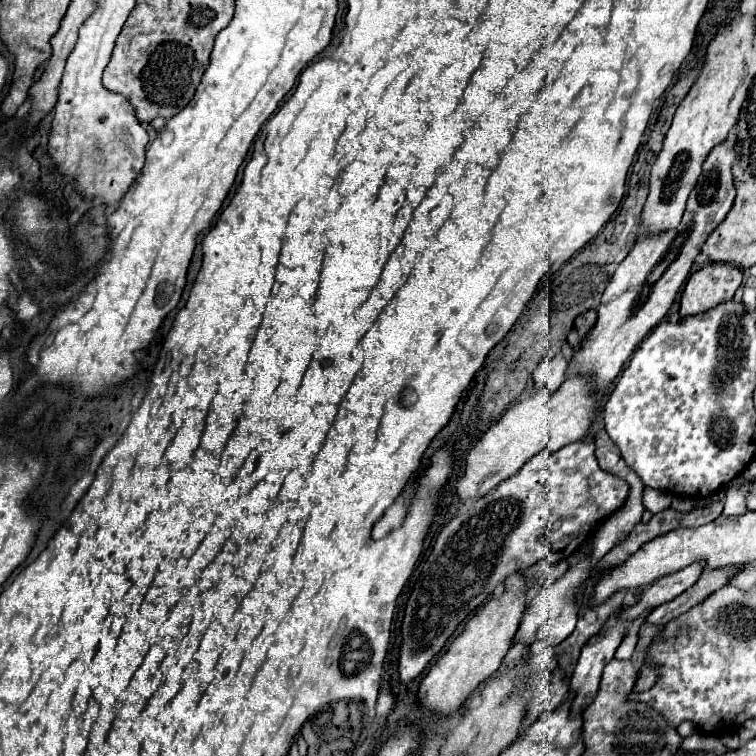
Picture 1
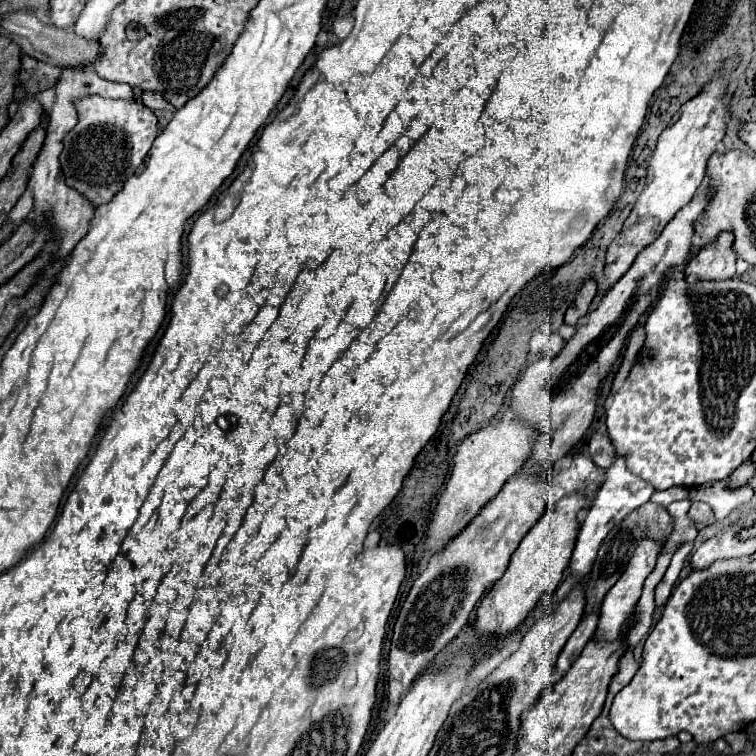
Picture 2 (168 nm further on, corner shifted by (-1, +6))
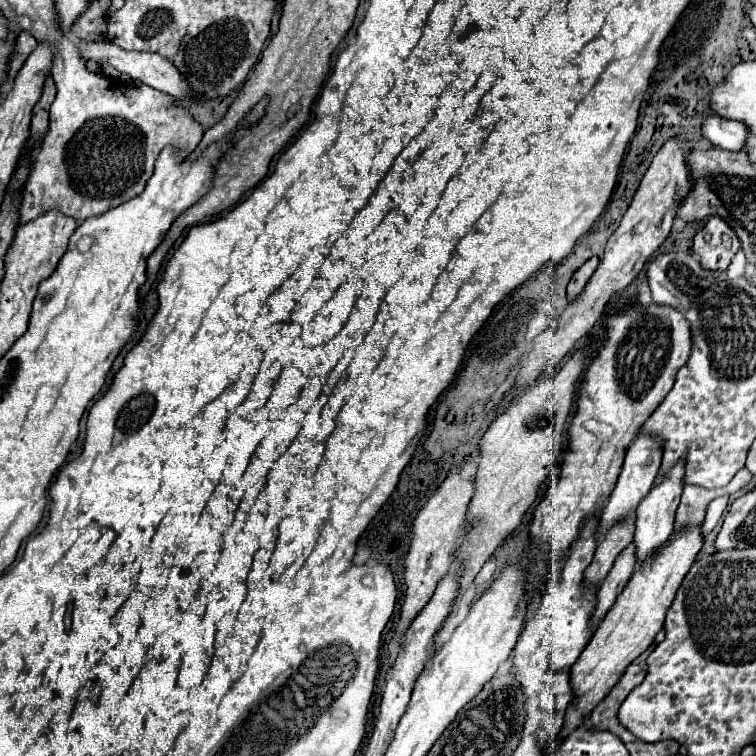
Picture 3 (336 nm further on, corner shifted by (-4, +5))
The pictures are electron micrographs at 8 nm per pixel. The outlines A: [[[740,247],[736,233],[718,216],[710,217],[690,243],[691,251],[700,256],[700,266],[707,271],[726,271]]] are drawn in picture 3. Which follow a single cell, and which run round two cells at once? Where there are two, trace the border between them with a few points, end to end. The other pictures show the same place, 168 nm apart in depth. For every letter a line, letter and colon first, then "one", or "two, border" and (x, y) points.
A: one

